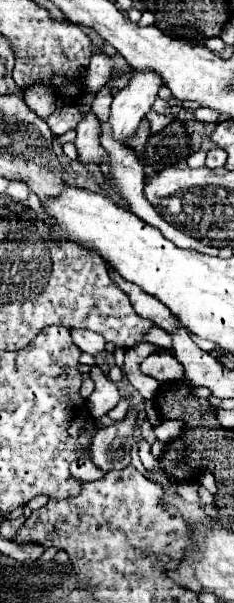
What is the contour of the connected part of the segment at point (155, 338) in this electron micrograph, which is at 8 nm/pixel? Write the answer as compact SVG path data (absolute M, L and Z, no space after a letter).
M151 328L149 332L147 332L147 336L143 338L143 342L149 342L149 344L155 344L155 346L159 346L159 348L171 348L171 336L167 336L167 332L163 332L163 328L159 330L159 328Z

